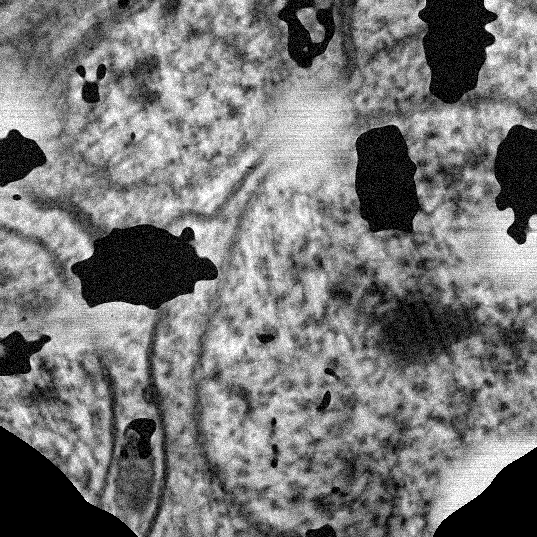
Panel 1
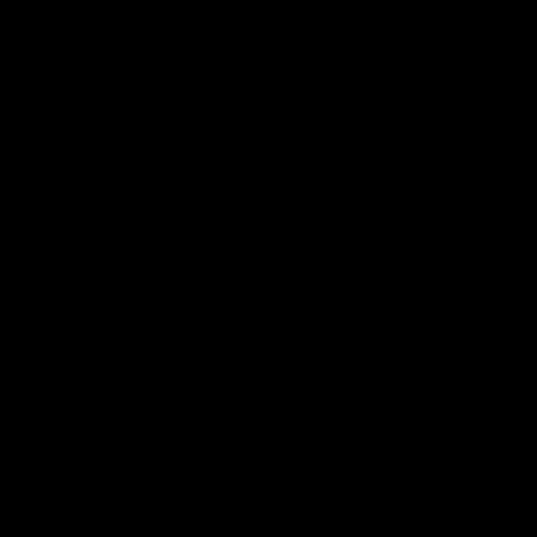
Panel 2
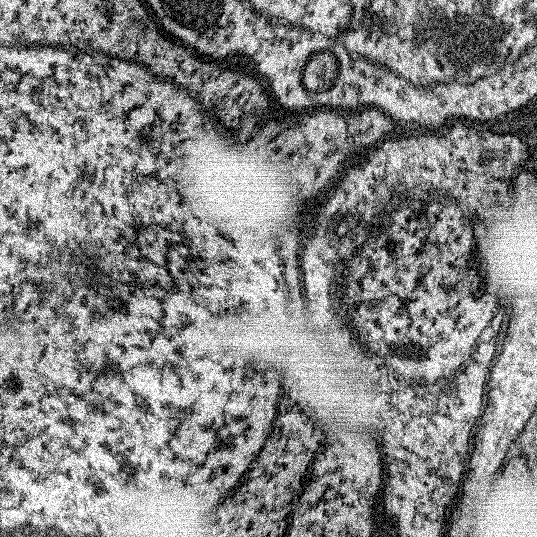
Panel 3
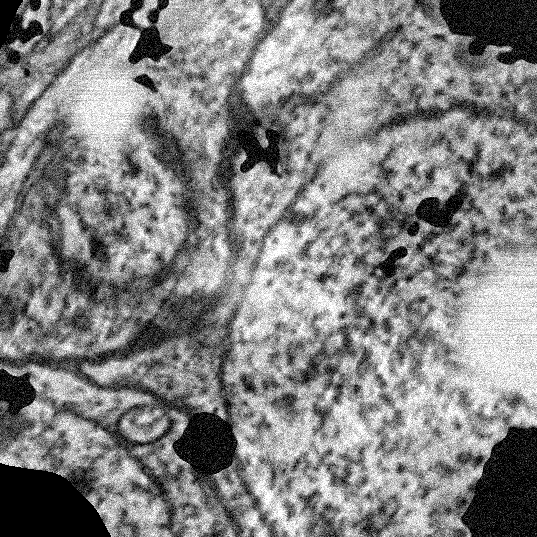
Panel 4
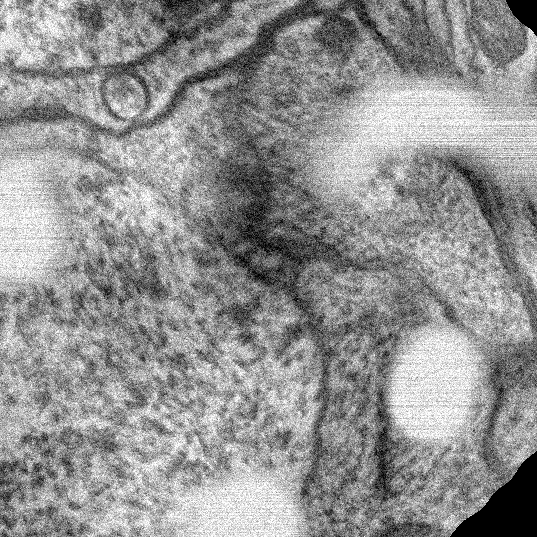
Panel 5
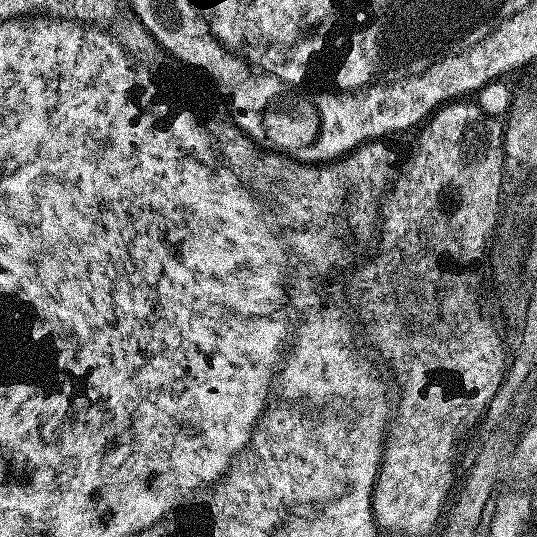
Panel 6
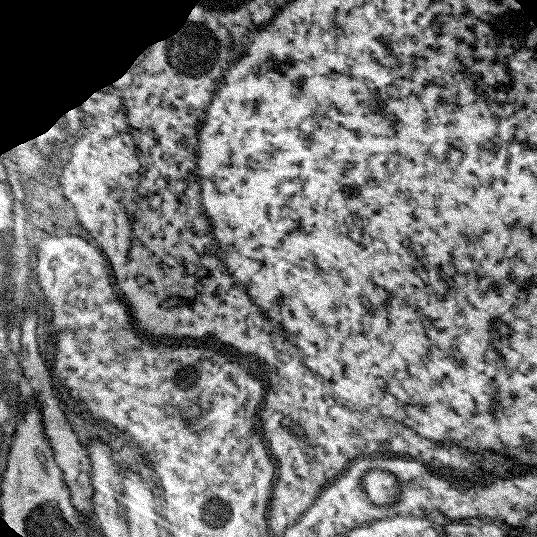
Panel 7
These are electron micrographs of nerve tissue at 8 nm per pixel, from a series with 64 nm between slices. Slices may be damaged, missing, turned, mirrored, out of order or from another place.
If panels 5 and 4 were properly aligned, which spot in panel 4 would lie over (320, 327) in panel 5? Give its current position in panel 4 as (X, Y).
(285, 200)

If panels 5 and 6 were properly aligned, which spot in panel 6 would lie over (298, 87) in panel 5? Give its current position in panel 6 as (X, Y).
(425, 177)

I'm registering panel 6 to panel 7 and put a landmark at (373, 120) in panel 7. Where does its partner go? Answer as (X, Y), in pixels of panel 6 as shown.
(85, 413)

